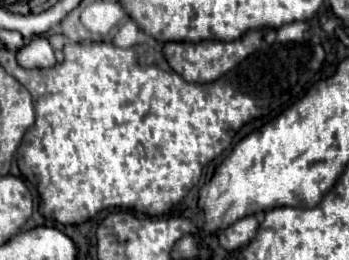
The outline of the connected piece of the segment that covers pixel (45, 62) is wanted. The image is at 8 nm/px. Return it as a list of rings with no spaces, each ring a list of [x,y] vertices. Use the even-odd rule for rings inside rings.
[[[37,36],[17,52],[17,62],[23,68],[51,68],[55,66],[55,52],[47,38]]]

